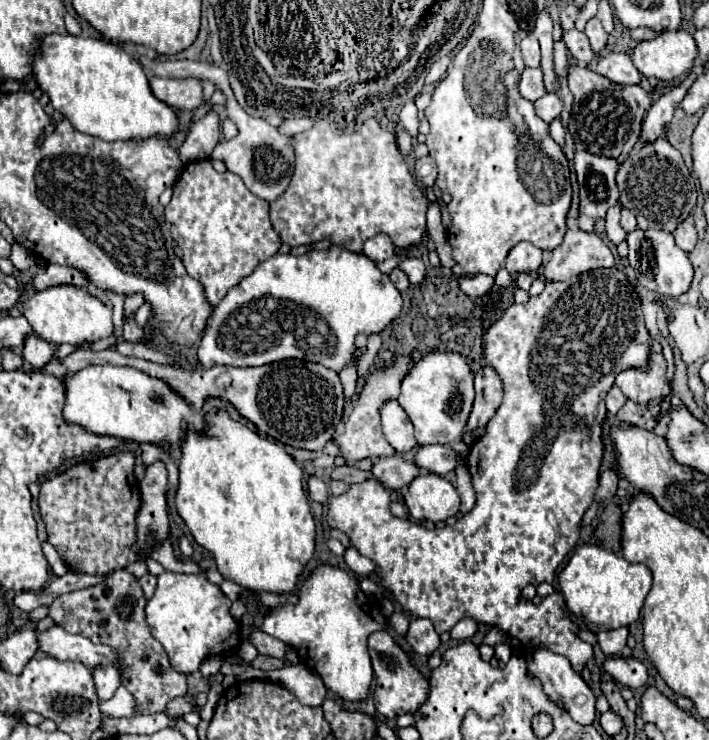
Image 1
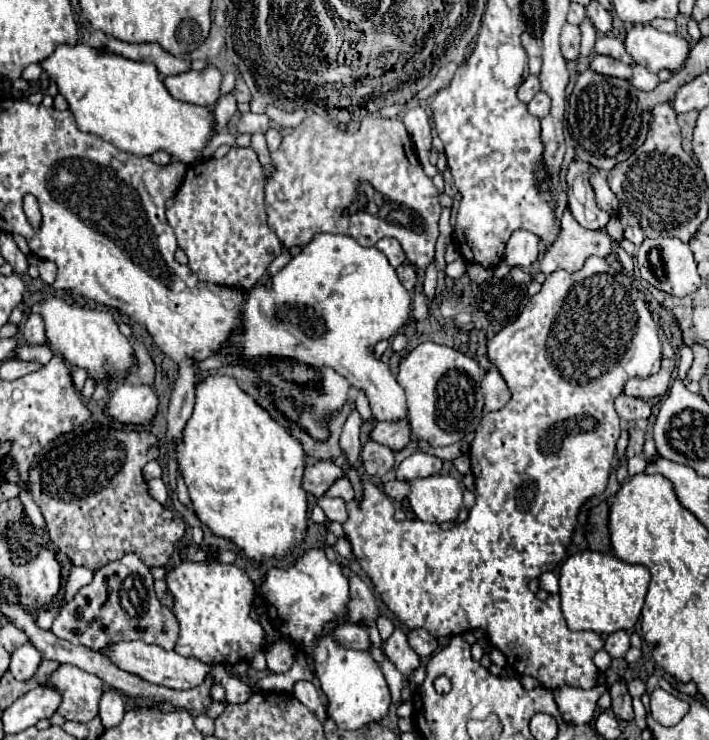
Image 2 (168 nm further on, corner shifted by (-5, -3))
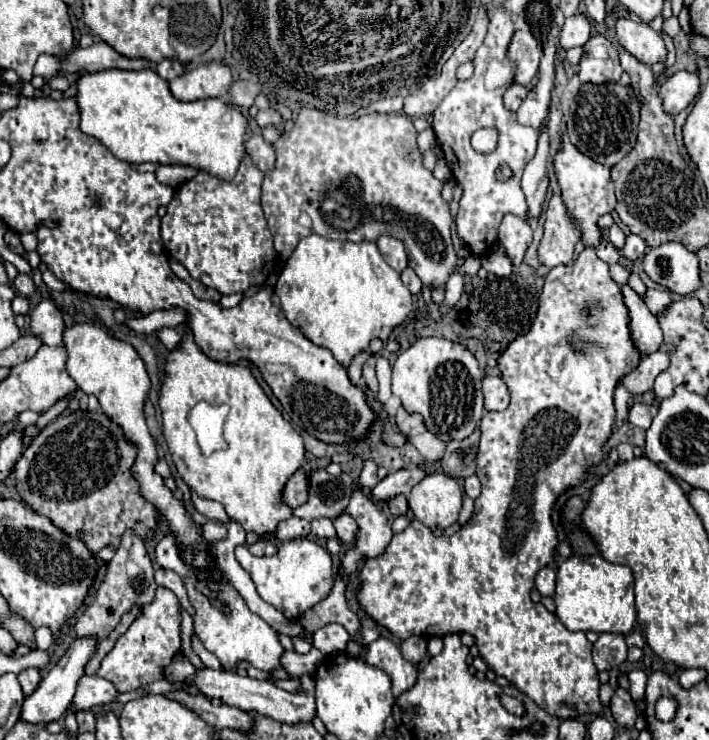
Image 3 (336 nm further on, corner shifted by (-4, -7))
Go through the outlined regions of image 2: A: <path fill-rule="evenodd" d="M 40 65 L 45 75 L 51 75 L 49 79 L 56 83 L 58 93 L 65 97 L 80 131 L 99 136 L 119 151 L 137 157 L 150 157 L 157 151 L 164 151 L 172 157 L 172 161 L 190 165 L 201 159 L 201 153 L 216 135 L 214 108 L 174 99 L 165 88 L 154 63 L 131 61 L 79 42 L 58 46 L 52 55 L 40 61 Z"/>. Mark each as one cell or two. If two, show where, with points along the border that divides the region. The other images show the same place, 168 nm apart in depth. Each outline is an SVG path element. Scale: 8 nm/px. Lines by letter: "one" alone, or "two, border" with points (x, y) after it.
A: one

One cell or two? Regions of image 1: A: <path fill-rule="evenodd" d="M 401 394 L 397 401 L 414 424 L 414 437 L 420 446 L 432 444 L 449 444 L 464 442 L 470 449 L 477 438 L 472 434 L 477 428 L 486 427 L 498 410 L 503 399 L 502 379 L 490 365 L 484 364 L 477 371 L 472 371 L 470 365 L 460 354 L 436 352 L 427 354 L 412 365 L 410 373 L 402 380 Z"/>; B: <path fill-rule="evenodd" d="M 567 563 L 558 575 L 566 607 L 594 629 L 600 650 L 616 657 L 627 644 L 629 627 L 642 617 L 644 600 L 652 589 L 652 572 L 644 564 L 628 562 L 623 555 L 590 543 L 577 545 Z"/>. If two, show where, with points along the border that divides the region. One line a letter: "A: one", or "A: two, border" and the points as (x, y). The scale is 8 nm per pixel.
A: two, border (474, 372), (474, 398), (461, 434), (462, 438)
B: two, border (628, 627), (622, 626), (607, 630), (594, 629)

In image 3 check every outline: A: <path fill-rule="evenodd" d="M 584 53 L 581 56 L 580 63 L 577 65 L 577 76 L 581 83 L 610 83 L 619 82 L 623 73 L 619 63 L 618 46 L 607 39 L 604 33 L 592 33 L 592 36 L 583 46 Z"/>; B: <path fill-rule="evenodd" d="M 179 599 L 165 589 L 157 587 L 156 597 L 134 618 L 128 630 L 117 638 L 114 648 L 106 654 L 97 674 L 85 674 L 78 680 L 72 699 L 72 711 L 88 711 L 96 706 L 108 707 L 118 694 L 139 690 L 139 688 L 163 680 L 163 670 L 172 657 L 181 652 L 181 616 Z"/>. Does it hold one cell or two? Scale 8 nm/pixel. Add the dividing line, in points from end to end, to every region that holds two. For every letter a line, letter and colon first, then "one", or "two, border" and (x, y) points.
A: one
B: two, border (96, 674), (106, 678), (118, 693)

